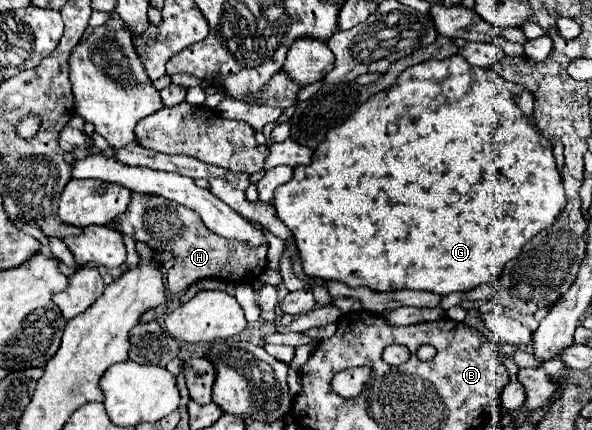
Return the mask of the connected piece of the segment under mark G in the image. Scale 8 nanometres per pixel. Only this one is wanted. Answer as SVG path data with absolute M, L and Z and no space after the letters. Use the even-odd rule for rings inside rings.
M454 54L444 60L426 60L406 68L396 84L390 90L378 92L368 98L346 122L338 124L326 134L326 140L312 154L310 166L294 168L294 176L290 182L282 184L274 192L274 204L278 218L292 230L302 268L308 276L322 278L326 282L336 280L344 282L350 288L370 288L374 292L396 292L396 290L426 290L434 294L450 294L450 292L468 292L480 284L496 282L504 270L504 266L518 256L522 246L530 242L538 232L550 228L558 214L566 204L560 172L556 168L552 156L552 142L544 140L534 118L532 118L532 94L522 86L502 80L490 68L474 68L462 60L460 54ZM394 122L398 124L396 134L388 134L386 126Z

